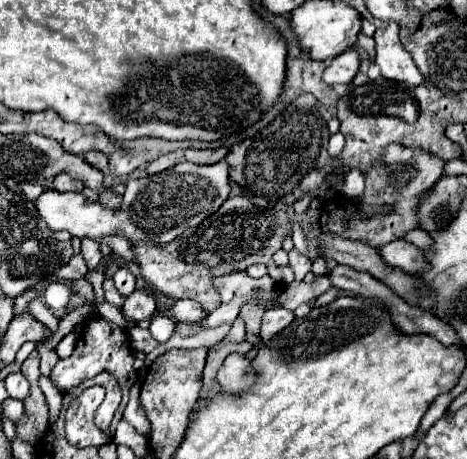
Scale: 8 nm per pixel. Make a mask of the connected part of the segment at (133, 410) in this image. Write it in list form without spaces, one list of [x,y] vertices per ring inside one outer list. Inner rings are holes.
[[[138,380],[132,388],[130,388],[130,400],[128,400],[128,406],[124,410],[124,418],[140,432],[140,434],[148,434],[150,432],[150,422],[144,414],[144,410],[140,408],[140,402],[138,402],[138,396],[140,396],[140,386],[142,386],[142,380]]]

